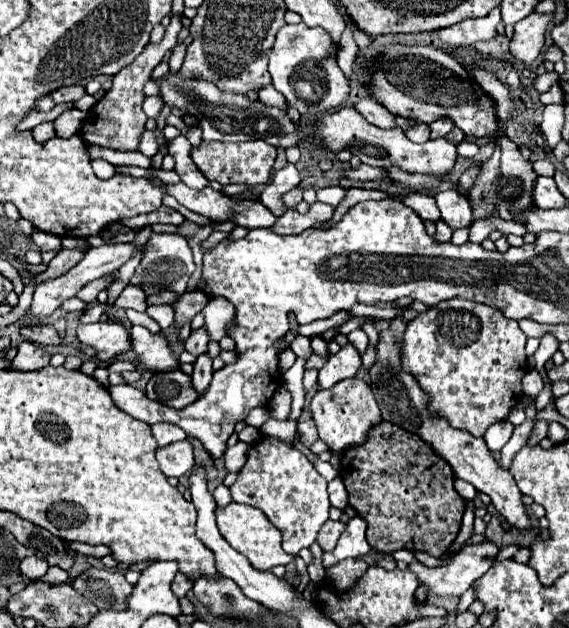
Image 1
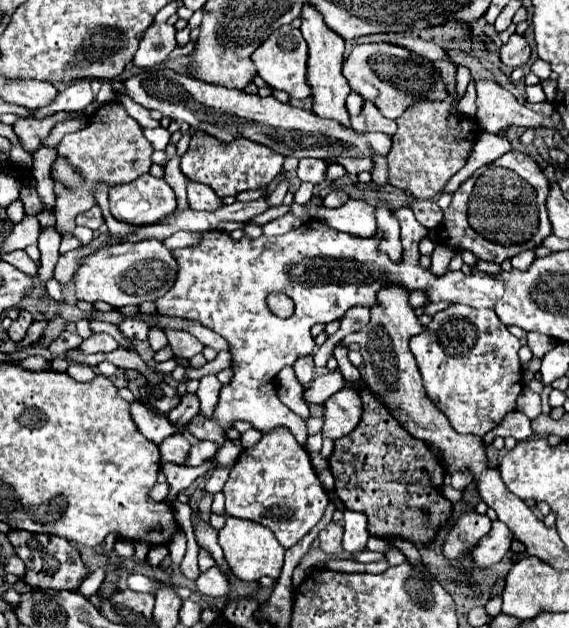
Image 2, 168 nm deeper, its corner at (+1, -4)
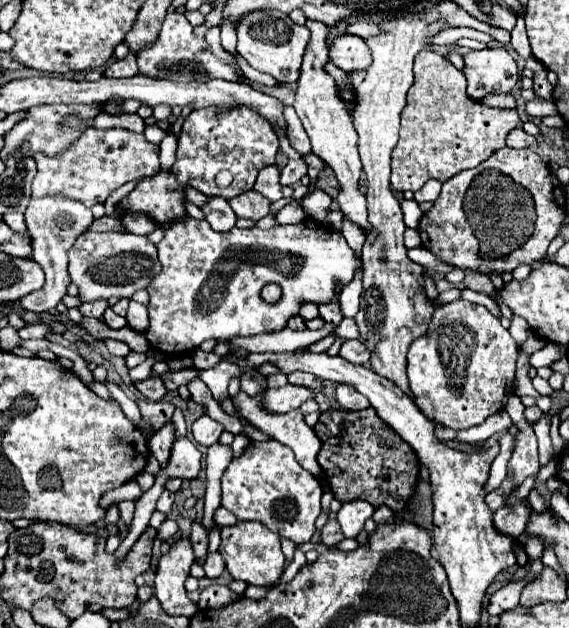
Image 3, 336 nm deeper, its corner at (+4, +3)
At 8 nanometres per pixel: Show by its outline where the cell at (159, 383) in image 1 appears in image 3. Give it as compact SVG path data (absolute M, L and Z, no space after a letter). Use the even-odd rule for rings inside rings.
M148 378L144 382L136 382L136 388L148 398L148 400L164 400L166 396L166 386L160 378Z

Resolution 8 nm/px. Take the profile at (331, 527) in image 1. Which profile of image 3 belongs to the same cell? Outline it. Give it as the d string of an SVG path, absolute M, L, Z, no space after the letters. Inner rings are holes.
M330 518L326 524L324 524L324 528L322 528L322 542L326 544L326 546L336 546L338 542L342 542L344 540L344 534L342 534L342 530L340 530L340 524L334 520L334 518Z

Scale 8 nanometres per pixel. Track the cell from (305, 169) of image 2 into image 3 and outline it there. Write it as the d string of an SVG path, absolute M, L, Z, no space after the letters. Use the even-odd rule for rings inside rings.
M298 158L298 160L288 160L288 164L284 166L282 174L280 174L280 184L282 186L292 186L292 184L298 184L302 176L306 176L308 172L308 164Z

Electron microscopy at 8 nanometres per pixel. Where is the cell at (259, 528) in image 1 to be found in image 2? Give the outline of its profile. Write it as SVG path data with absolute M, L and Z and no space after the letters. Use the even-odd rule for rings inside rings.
M227 517L225 527L219 531L219 545L225 553L227 563L229 563L229 571L241 581L259 581L265 575L271 579L277 579L281 575L285 549L279 545L273 531L263 525L257 525L253 521L241 521L235 517Z

